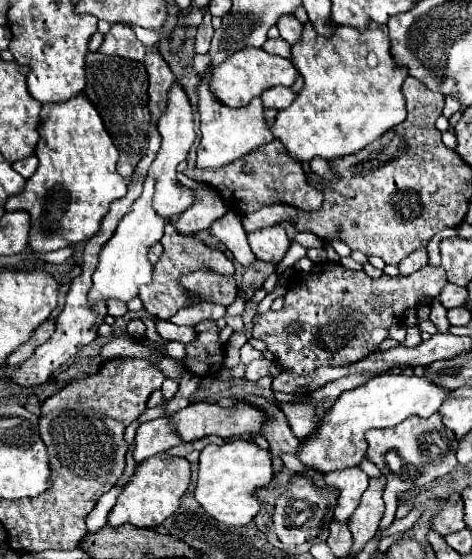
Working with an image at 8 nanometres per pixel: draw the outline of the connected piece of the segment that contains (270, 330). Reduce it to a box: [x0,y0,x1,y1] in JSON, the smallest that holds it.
[253,262,447,374]

